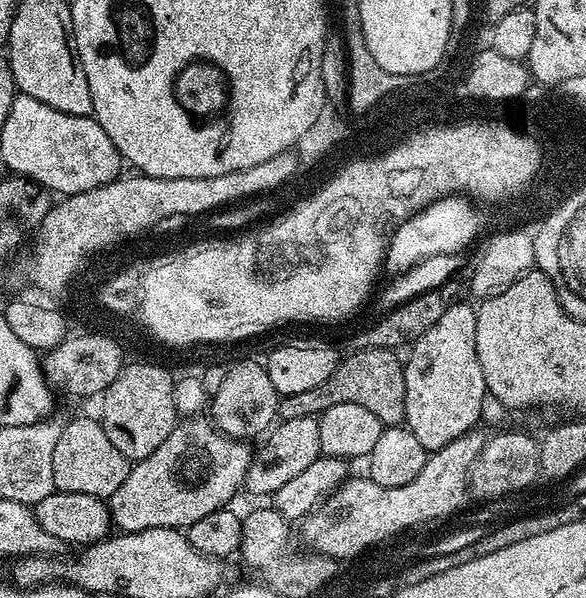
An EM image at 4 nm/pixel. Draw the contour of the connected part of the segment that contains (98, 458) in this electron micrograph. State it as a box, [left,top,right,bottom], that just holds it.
[52,416,131,501]

